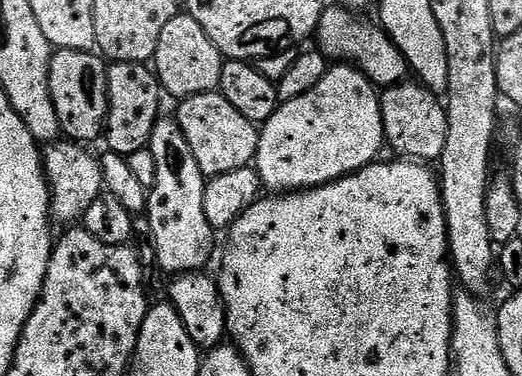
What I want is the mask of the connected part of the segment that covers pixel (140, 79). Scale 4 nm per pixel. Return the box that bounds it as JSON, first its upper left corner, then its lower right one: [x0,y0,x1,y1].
[102,61,165,157]

